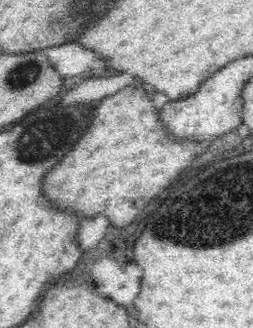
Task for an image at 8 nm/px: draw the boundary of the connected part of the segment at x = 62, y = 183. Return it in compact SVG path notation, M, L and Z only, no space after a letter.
M131 84L121 87L113 96L101 100L101 104L93 112L95 120L91 128L74 145L73 152L69 150L65 154L65 160L45 176L45 196L57 208L83 217L105 214L111 221L110 226L127 226L149 202L155 202L159 198L166 185L171 184L181 170L197 160L200 151L208 146L209 141L202 143L192 138L178 140L177 137L171 137L161 123L161 109L153 105L149 95L150 92L147 94L143 88L135 88L135 84Z

